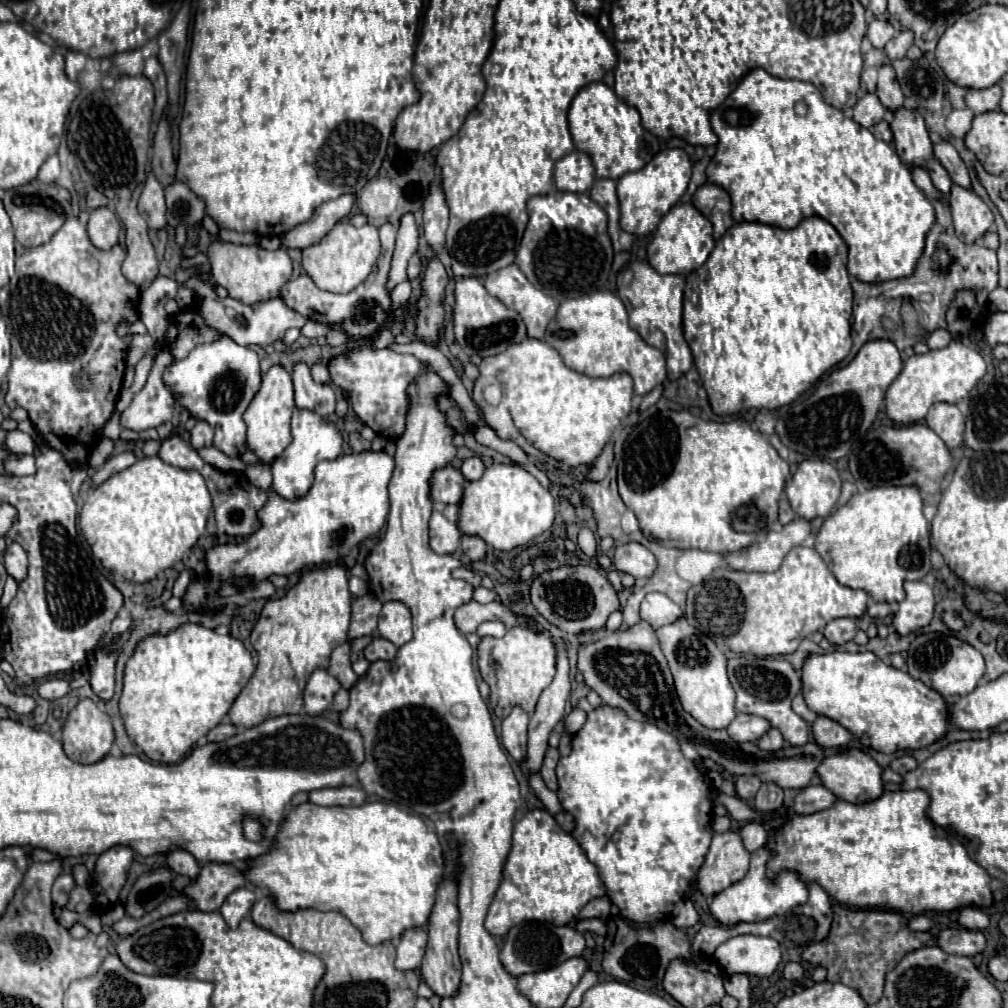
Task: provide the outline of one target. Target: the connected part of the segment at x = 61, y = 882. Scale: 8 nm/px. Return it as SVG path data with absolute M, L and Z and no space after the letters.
M62 873L62 875L54 881L54 887L52 887L52 901L54 901L54 905L64 907L66 901L68 901L68 893L70 893L72 887L74 887L72 875L70 875L70 873Z

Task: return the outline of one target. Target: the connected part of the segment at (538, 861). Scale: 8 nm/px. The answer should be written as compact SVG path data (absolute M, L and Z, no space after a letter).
M534 809L514 825L512 849L504 867L504 881L488 909L486 929L494 937L504 937L520 921L548 921L552 925L570 925L576 921L580 909L584 909L592 897L600 897L600 893L606 893L604 883L598 875L598 869L588 861L580 845L556 825L554 817L548 811Z

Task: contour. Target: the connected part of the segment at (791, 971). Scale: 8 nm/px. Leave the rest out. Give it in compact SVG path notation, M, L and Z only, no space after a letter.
M786 965L784 967L784 979L786 981L790 981L790 983L800 983L800 979L804 977L804 971L802 971L802 967L800 965Z

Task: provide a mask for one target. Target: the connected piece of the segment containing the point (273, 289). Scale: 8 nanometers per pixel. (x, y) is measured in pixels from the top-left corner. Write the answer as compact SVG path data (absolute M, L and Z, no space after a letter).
M216 239L210 243L206 255L210 261L214 283L226 287L232 299L238 299L246 305L254 305L254 303L278 297L280 287L290 279L290 273L292 273L290 271L292 261L282 247L270 251L270 249L260 247L260 243L234 245L234 243Z

